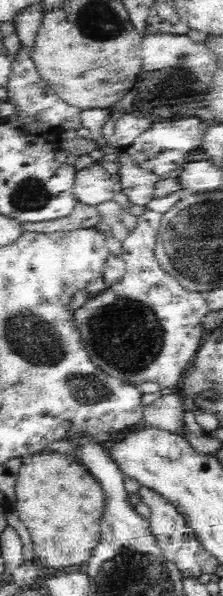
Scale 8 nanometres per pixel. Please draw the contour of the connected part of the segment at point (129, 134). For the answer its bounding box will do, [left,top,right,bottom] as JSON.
[101,106,152,150]

